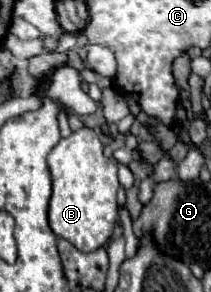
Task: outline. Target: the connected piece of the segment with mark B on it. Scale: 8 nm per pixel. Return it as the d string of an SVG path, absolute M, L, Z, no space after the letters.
M82 127L70 137L60 139L48 155L48 167L52 175L52 199L48 209L48 221L56 237L68 239L76 249L88 253L102 247L114 229L118 217L116 191L118 167L104 155L104 147L98 135Z

